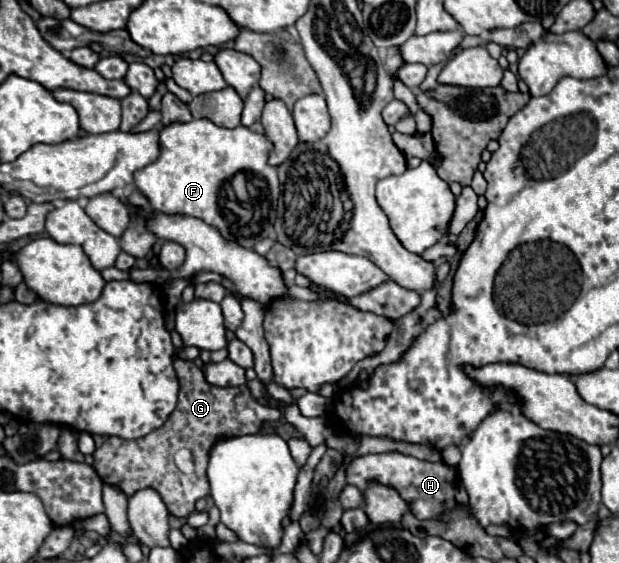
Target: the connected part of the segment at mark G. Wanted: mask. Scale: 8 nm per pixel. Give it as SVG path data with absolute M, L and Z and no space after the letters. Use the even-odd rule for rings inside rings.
M175 359L173 369L179 379L179 401L169 419L163 423L163 427L151 431L149 435L141 439L121 439L121 437L107 437L107 441L95 449L93 453L93 467L103 479L103 483L119 485L119 489L131 497L133 493L141 489L155 489L163 503L167 505L169 513L185 519L195 511L195 503L201 497L209 495L209 483L207 483L207 463L209 463L209 451L213 443L227 437L239 437L239 435L255 435L261 431L261 425L265 421L277 421L281 417L277 407L261 405L253 399L247 385L239 387L217 387L205 381L203 369L193 361ZM257 411L257 425L251 419L251 413ZM179 449L189 449L195 459L195 471L191 475L185 475L177 469L173 455Z

